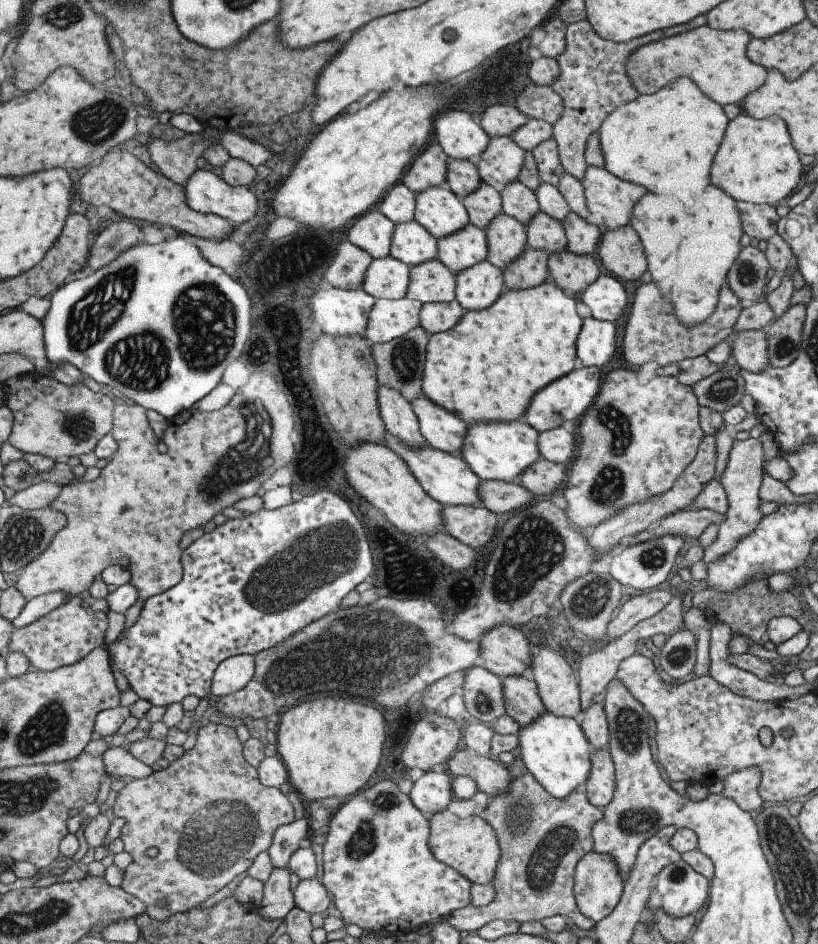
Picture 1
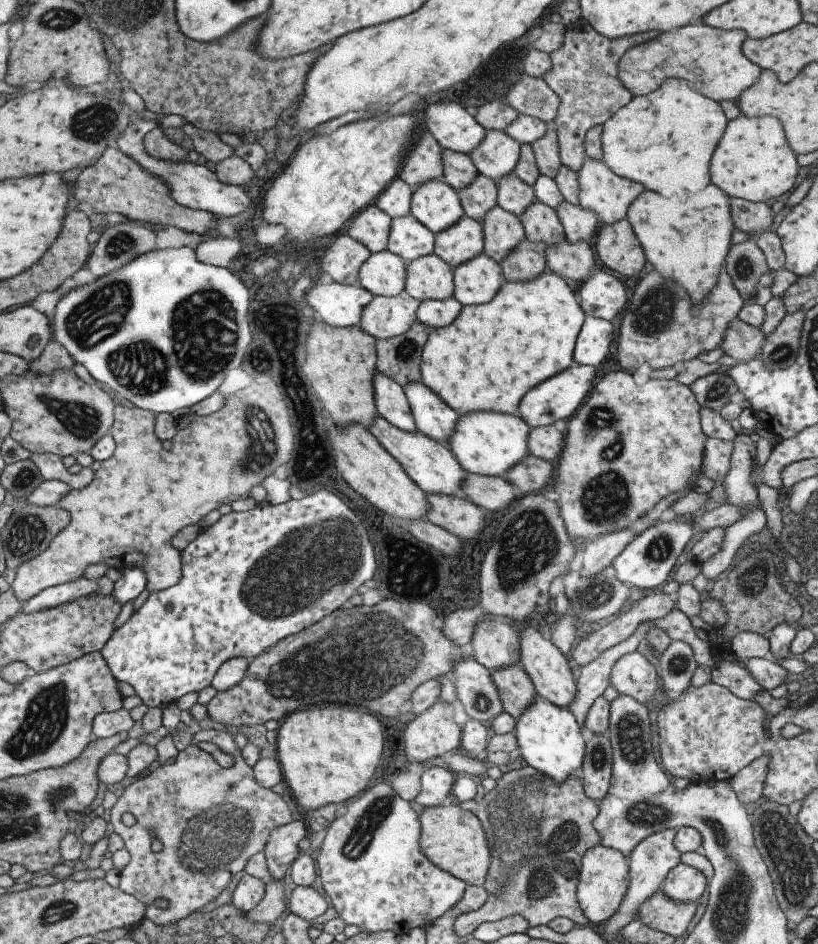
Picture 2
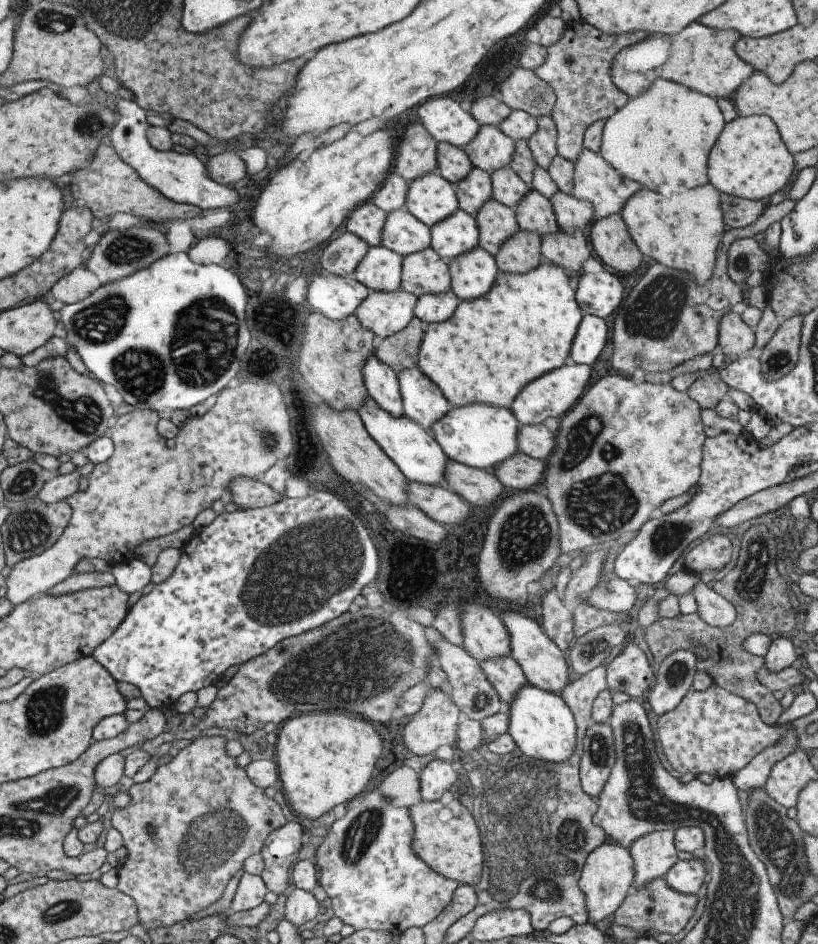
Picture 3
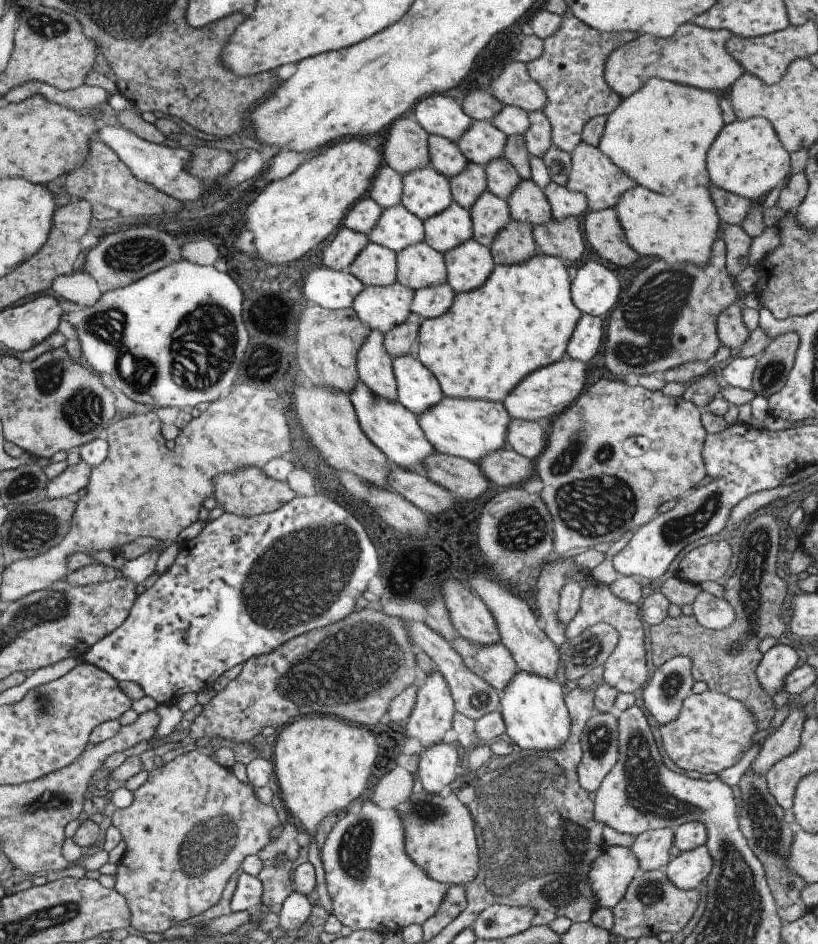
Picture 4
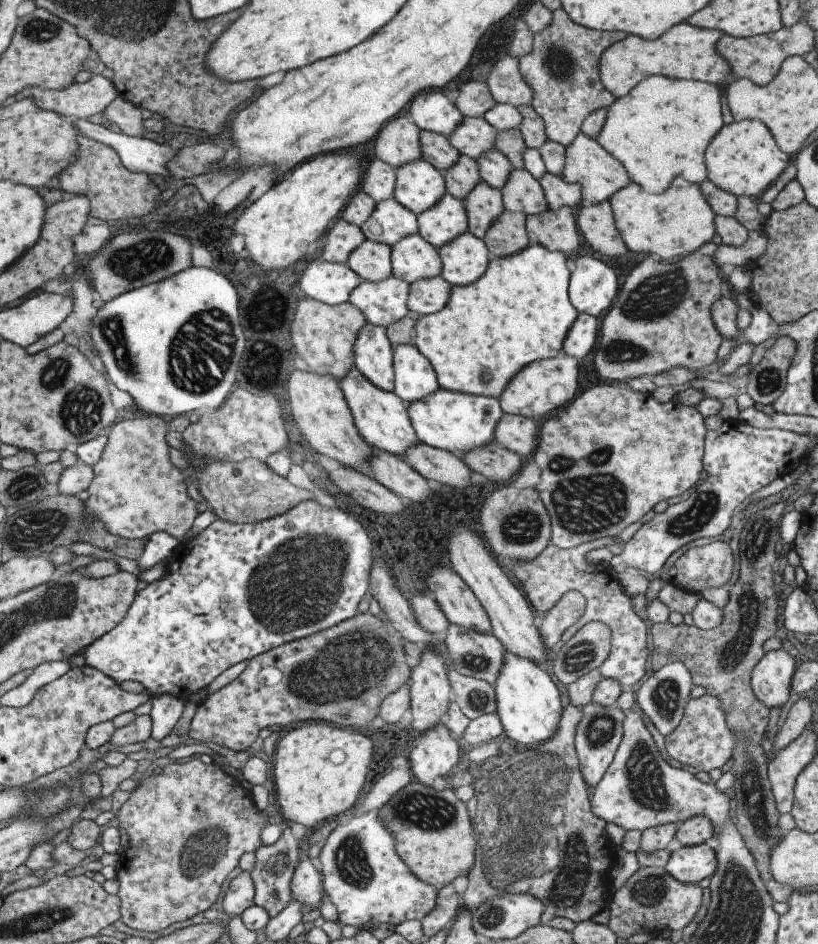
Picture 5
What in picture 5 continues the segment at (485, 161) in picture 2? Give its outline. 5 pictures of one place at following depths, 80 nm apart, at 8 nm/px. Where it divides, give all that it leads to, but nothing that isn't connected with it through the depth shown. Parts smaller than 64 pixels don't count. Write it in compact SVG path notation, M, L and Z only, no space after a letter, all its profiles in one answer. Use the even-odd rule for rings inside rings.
M461 117L460 123L453 128L447 138L459 155L465 155L475 160L481 153L493 149L496 132L496 128L485 122L483 117Z

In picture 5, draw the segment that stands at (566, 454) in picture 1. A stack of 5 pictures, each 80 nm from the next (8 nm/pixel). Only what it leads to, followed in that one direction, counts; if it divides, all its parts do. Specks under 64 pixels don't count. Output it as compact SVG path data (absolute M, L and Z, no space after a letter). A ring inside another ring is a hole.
M501 413L500 420L493 429L493 439L523 460L531 455L536 447L536 429L532 419Z

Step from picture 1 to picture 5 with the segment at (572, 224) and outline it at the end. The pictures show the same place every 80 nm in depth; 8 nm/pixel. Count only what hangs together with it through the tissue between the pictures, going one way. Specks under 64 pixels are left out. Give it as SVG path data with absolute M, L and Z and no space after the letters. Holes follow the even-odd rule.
M545 171L538 178L538 183L549 209L557 209L560 206L577 209L583 203L580 198L580 186L577 183L565 182L559 175Z

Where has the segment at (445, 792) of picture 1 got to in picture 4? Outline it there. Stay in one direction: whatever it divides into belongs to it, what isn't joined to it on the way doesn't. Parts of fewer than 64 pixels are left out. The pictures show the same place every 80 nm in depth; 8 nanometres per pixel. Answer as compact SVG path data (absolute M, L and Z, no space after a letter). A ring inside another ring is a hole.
M437 742L419 752L415 773L419 789L427 794L439 794L445 785L454 781L459 762L455 747L455 744Z

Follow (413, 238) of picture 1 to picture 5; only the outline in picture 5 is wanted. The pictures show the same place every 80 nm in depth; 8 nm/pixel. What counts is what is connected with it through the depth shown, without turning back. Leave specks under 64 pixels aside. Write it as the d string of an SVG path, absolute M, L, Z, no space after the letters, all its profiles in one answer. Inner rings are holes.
M389 197L375 203L359 228L365 239L391 246L397 239L416 233L416 215Z

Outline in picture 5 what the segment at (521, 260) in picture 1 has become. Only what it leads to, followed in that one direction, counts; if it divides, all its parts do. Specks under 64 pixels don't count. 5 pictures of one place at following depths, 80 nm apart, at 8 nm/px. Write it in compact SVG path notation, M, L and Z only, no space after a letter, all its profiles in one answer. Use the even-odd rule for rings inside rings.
M502 210L497 220L488 226L481 238L490 257L509 256L530 243L525 219L526 216L523 213Z

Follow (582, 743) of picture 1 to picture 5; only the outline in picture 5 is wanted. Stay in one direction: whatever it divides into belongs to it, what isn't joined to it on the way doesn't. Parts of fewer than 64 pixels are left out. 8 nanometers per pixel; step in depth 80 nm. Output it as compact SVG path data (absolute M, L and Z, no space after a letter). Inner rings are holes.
M504 652L504 663L492 684L496 712L506 739L525 746L539 745L556 733L561 716L559 692L535 661Z

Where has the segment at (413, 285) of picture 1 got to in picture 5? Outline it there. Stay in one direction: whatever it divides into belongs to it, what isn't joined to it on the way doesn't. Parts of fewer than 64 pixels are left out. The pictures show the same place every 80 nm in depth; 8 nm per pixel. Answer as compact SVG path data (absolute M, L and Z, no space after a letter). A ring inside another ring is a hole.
M417 233L397 239L390 246L390 274L406 283L439 275L441 261L436 249Z

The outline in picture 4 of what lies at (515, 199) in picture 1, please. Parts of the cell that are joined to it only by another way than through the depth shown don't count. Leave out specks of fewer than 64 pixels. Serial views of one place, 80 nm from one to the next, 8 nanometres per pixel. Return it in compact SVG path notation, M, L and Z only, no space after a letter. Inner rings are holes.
M495 157L483 166L486 189L495 196L506 200L509 193L520 181L515 169L505 157Z

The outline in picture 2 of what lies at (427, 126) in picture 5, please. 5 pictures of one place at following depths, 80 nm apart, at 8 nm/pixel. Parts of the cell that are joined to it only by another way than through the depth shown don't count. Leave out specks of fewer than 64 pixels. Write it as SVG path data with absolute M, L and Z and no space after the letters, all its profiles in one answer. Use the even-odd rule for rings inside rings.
M433 102L425 108L425 128L442 149L457 154L468 155L475 146L479 146L485 136L485 130L455 102Z

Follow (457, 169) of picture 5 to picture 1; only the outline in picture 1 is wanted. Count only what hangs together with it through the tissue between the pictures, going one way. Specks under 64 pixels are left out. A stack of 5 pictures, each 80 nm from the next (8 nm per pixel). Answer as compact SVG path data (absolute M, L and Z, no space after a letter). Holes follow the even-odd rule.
M480 181L475 190L461 197L469 223L484 230L488 226L489 221L496 214L502 212L499 191L497 188Z

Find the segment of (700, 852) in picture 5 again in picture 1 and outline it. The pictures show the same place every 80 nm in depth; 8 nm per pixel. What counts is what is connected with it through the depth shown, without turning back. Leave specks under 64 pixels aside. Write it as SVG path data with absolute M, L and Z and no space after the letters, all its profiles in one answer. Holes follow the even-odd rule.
M681 859L662 868L655 889L662 898L661 908L670 917L694 913L705 902L708 880Z

